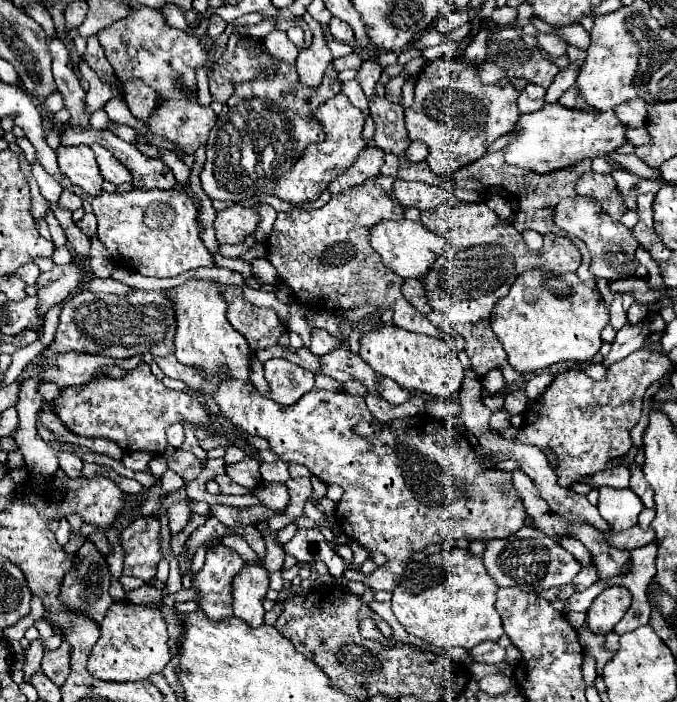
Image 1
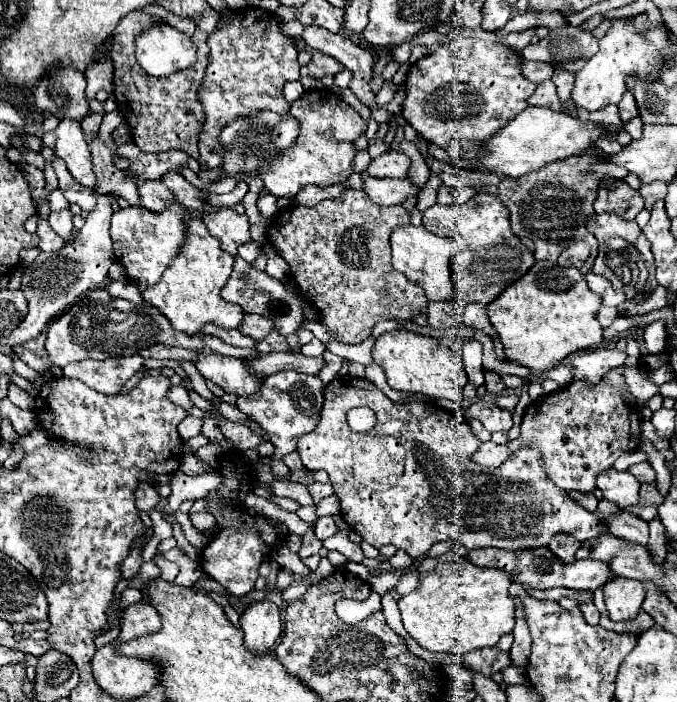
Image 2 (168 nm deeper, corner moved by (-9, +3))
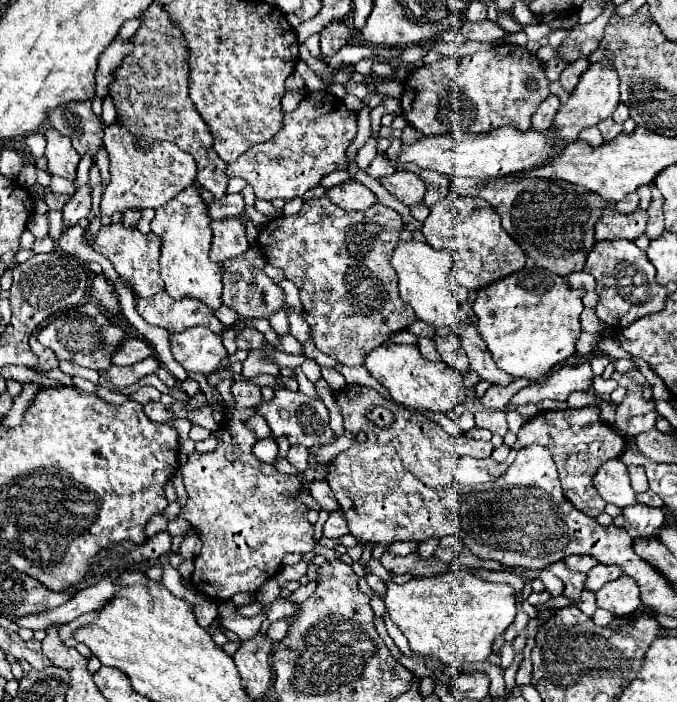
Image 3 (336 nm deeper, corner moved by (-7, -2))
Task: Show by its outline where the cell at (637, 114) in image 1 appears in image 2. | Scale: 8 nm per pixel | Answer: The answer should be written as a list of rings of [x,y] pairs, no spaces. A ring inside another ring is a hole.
[[[629,91],[623,93],[623,99],[621,99],[621,103],[619,103],[617,107],[619,107],[619,117],[621,117],[623,123],[627,123],[629,119],[633,119],[633,117],[639,115],[639,113],[637,113],[637,105],[635,105],[635,101],[633,101],[633,95],[631,95]]]

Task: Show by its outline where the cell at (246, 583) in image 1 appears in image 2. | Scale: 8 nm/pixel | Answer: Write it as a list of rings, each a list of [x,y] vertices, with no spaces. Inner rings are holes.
[[[257,601],[241,615],[241,629],[245,647],[255,655],[265,655],[281,637],[281,617],[277,605]]]

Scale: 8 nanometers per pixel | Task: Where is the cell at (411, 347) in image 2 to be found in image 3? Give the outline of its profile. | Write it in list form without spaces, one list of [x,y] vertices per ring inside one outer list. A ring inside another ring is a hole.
[[[383,344],[365,358],[365,368],[389,390],[395,402],[407,408],[419,410],[433,410],[433,412],[447,412],[455,404],[465,400],[465,386],[461,376],[441,362],[425,360],[417,346],[409,344]]]

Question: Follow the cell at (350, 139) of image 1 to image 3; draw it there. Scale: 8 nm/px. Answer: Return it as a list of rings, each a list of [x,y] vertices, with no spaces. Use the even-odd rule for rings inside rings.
[[[327,90],[321,92],[307,92],[305,98],[299,102],[299,106],[283,116],[283,130],[277,132],[271,140],[251,146],[243,156],[239,156],[235,162],[227,164],[227,178],[243,178],[247,180],[257,198],[263,200],[273,200],[273,198],[283,198],[283,200],[291,200],[297,196],[303,196],[307,190],[315,188],[323,176],[327,176],[333,170],[347,170],[347,156],[345,150],[351,144],[351,140],[357,134],[357,114],[351,112],[349,108],[345,108],[343,100],[333,96]]]

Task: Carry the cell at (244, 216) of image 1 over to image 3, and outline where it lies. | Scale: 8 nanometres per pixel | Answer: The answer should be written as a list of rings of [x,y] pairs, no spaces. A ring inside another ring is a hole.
[[[225,218],[225,220],[213,220],[213,246],[209,252],[209,258],[213,262],[225,262],[227,258],[239,258],[239,254],[245,254],[249,244],[245,238],[243,224],[239,218]]]

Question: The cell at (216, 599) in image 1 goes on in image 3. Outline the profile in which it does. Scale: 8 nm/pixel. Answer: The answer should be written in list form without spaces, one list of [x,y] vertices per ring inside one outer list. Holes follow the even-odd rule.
[[[235,382],[235,384],[231,386],[231,394],[235,396],[237,408],[227,412],[227,418],[225,418],[223,426],[215,432],[215,436],[217,436],[217,440],[219,440],[219,446],[217,446],[213,452],[209,452],[209,454],[193,452],[193,454],[189,456],[189,460],[187,460],[185,464],[181,464],[181,476],[183,476],[185,488],[187,488],[187,496],[189,496],[189,498],[187,498],[187,504],[181,508],[181,516],[193,524],[193,528],[199,532],[199,538],[203,540],[201,554],[195,558],[195,572],[193,572],[193,576],[191,576],[191,582],[193,582],[193,586],[195,586],[199,592],[203,592],[203,594],[207,594],[207,596],[211,596],[211,598],[217,598],[217,600],[231,600],[231,598],[233,598],[235,594],[239,594],[239,592],[257,592],[257,590],[263,586],[265,580],[269,580],[271,576],[275,576],[275,574],[279,572],[279,568],[281,568],[281,558],[283,558],[287,552],[307,554],[309,550],[313,550],[313,524],[307,522],[305,510],[299,510],[299,502],[293,500],[293,494],[303,488],[301,476],[299,476],[299,474],[281,474],[281,472],[277,472],[271,464],[265,464],[265,462],[257,460],[257,458],[253,456],[253,452],[251,452],[251,446],[257,442],[257,438],[255,438],[255,434],[245,426],[245,420],[255,414],[255,406],[259,404],[259,398],[261,398],[259,386],[249,384],[249,382]]]

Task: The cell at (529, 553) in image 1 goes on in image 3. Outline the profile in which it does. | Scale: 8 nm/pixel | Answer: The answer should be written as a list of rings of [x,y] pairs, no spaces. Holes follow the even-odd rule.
[[[597,564],[595,568],[591,568],[587,572],[587,580],[585,580],[585,590],[587,592],[597,592],[601,586],[605,586],[607,582],[617,580],[623,574],[623,570],[619,566],[607,566],[607,564]]]

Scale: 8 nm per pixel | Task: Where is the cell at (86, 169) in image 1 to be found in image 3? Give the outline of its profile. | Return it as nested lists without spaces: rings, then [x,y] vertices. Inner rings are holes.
[[[53,128],[45,130],[45,138],[47,138],[45,156],[49,160],[47,170],[55,176],[61,176],[61,178],[67,178],[67,180],[75,182],[77,164],[79,164],[81,156],[75,154],[75,148],[71,146],[71,140],[67,136],[61,136]]]

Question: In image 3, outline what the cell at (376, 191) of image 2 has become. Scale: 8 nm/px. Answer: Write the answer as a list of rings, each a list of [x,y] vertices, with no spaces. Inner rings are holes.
[[[357,180],[329,188],[327,196],[343,210],[367,210],[369,206],[377,204],[377,196]]]

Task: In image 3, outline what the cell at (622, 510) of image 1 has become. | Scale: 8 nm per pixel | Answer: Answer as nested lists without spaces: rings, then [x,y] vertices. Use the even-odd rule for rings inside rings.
[[[619,458],[609,460],[599,468],[593,484],[599,496],[609,504],[615,504],[619,508],[635,504],[635,492],[631,488],[627,466]]]

